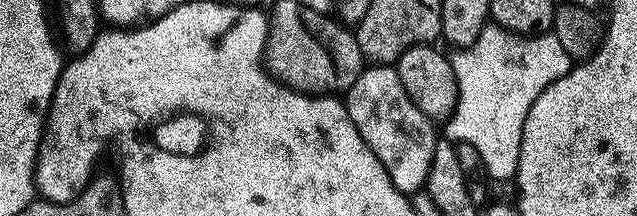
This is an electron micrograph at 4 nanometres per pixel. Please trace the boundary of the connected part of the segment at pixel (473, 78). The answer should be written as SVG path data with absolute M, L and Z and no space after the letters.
M490 22L486 24L485 29L479 34L479 38L475 38L475 42L468 46L461 46L456 49L457 53L452 53L451 59L453 69L455 70L455 78L457 79L457 105L452 116L449 117L444 125L444 135L454 142L471 142L471 146L475 146L475 150L479 150L481 161L485 167L485 175L490 181L493 180L509 180L512 181L517 174L519 166L519 146L523 138L523 122L527 118L527 110L531 110L531 106L535 102L535 98L539 98L539 94L543 94L543 90L547 90L547 86L551 86L551 82L555 82L559 78L563 78L569 73L571 67L571 59L567 52L563 50L563 45L553 34L538 34L535 36L522 36L520 32L512 32L508 28L502 27L500 24Z

